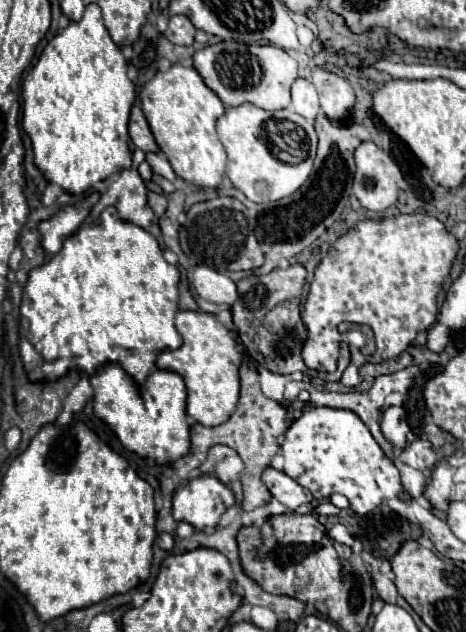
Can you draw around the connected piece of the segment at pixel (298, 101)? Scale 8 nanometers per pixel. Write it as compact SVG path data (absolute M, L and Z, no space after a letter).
M297 79L291 89L291 99L293 99L293 109L303 115L305 119L315 119L319 113L319 97L317 91L313 89L313 83L307 79Z

